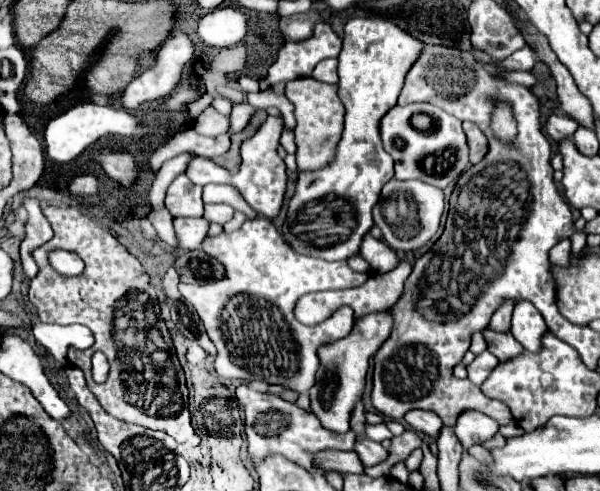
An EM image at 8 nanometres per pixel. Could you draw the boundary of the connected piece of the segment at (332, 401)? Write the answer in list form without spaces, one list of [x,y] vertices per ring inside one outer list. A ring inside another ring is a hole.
[[[373,313],[359,319],[353,331],[329,347],[321,347],[319,359],[321,367],[317,371],[317,383],[311,387],[311,411],[317,415],[321,425],[333,433],[347,433],[351,411],[365,387],[365,373],[369,367],[369,357],[377,353],[377,349],[391,335],[393,317],[389,313]]]

